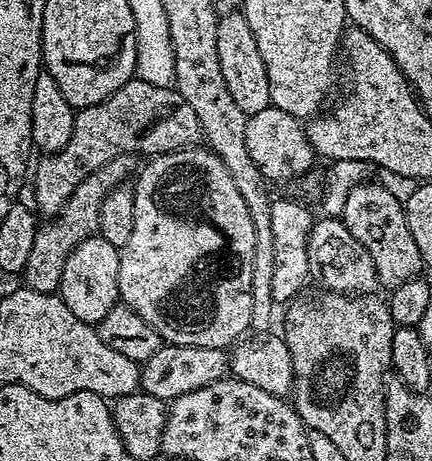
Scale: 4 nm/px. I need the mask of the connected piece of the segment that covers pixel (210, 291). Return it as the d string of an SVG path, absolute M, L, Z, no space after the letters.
M187 148L174 150L171 154L160 154L149 159L146 167L136 174L138 183L133 183L136 216L132 224L132 237L128 244L120 250L120 272L118 273L118 296L121 305L132 308L140 320L148 320L148 324L158 334L163 343L172 346L211 346L217 350L233 347L243 337L242 333L250 330L252 320L252 251L256 244L256 231L252 228L252 219L248 216L248 208L244 199L232 184L232 176L228 176L228 168L215 156L209 148Z

